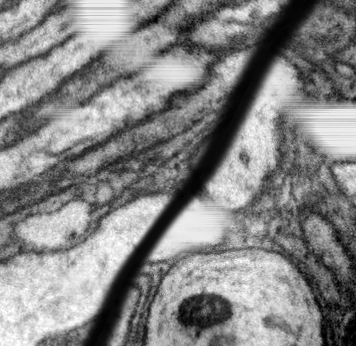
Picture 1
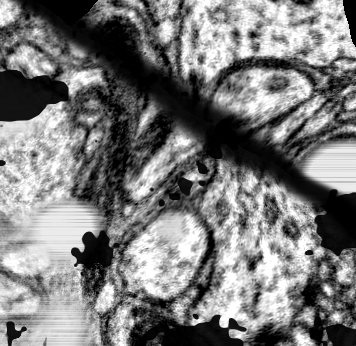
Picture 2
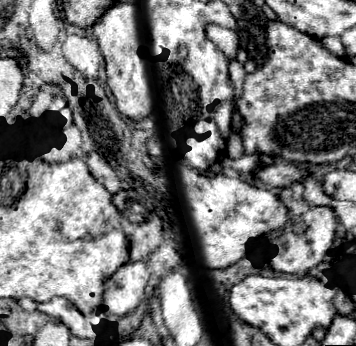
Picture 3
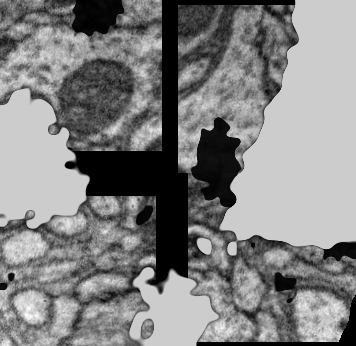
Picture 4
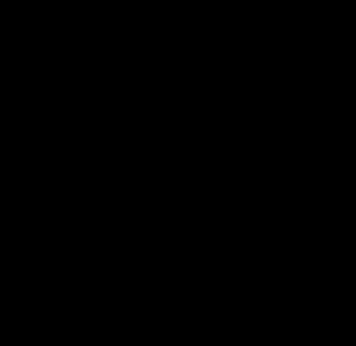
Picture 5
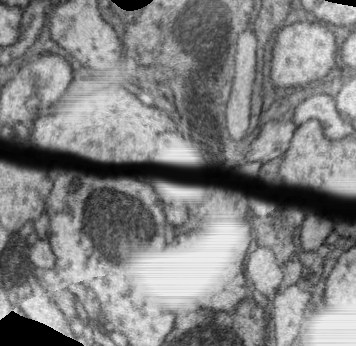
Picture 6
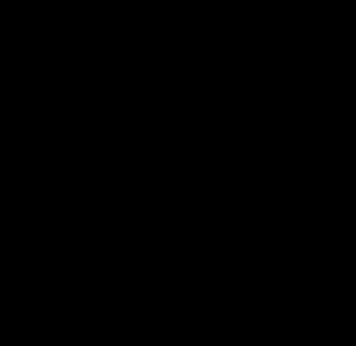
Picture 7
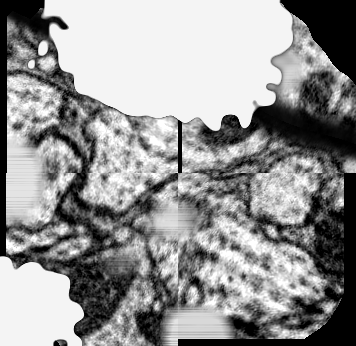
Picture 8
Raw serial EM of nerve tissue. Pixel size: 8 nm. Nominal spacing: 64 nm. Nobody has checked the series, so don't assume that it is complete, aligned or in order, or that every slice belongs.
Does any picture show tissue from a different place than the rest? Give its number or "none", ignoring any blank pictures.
1

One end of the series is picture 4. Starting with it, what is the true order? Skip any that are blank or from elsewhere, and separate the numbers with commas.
4, 6, 3, 8, 2

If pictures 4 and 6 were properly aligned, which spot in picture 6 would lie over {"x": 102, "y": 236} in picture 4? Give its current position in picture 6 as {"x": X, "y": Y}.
{"x": 208, "y": 209}

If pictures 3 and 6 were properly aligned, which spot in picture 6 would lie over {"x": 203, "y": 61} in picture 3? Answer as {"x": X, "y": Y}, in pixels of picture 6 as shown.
{"x": 71, "y": 239}

